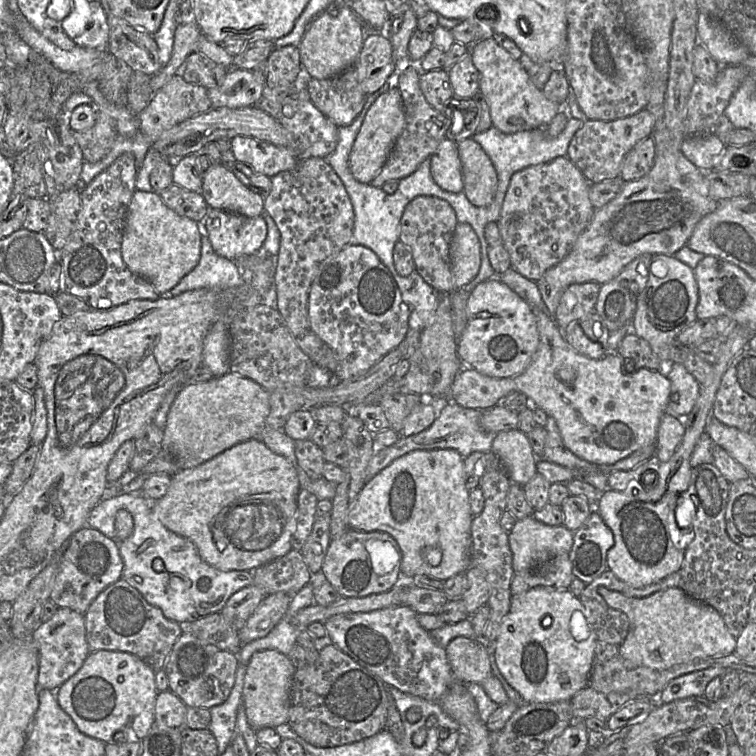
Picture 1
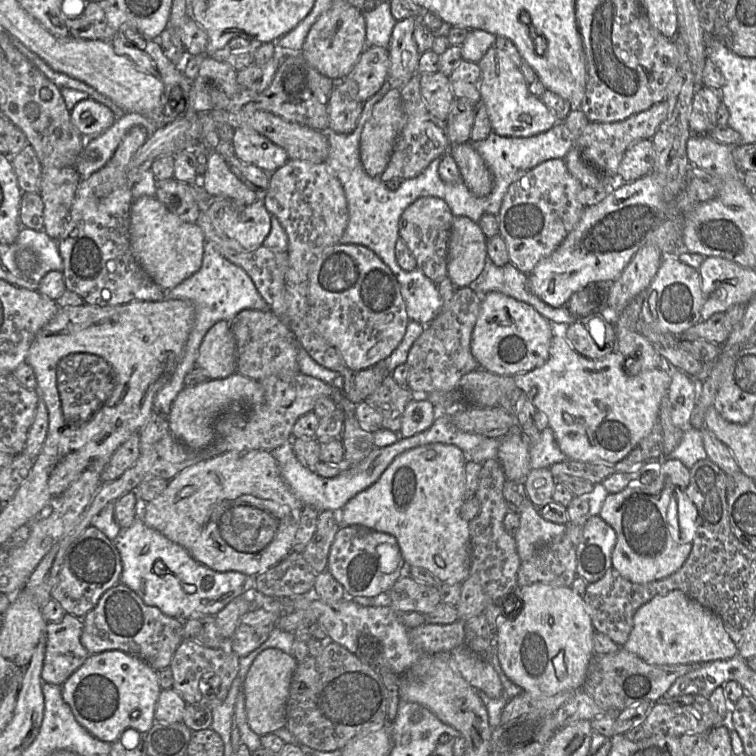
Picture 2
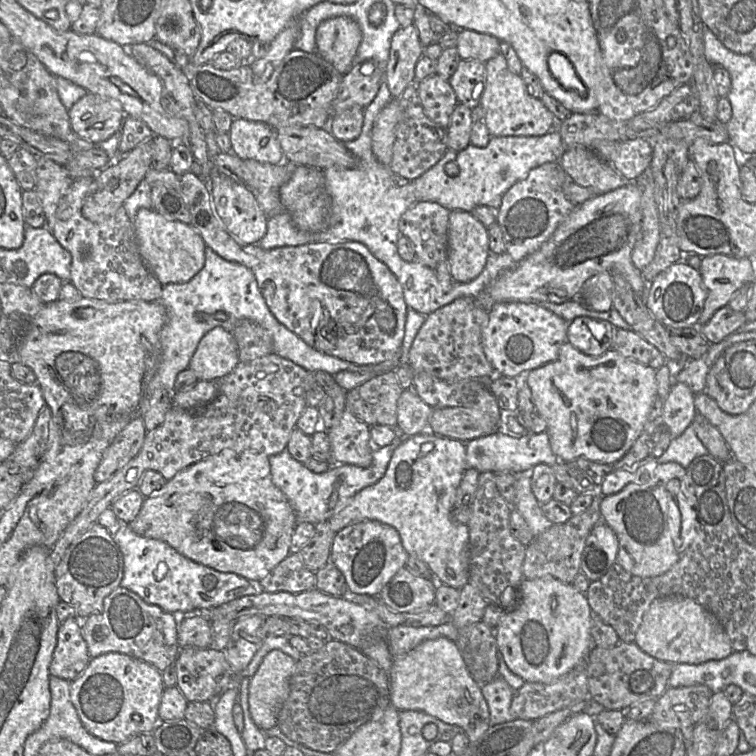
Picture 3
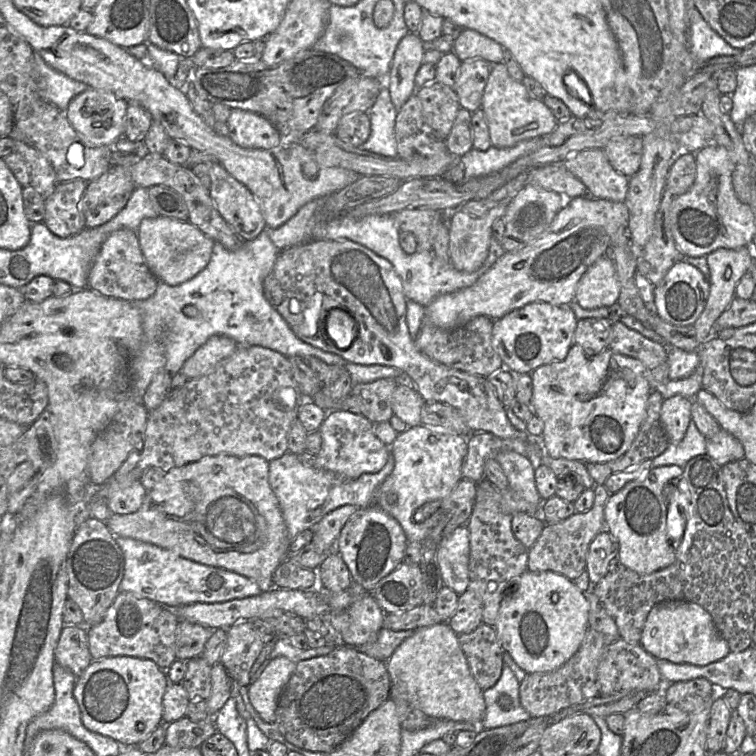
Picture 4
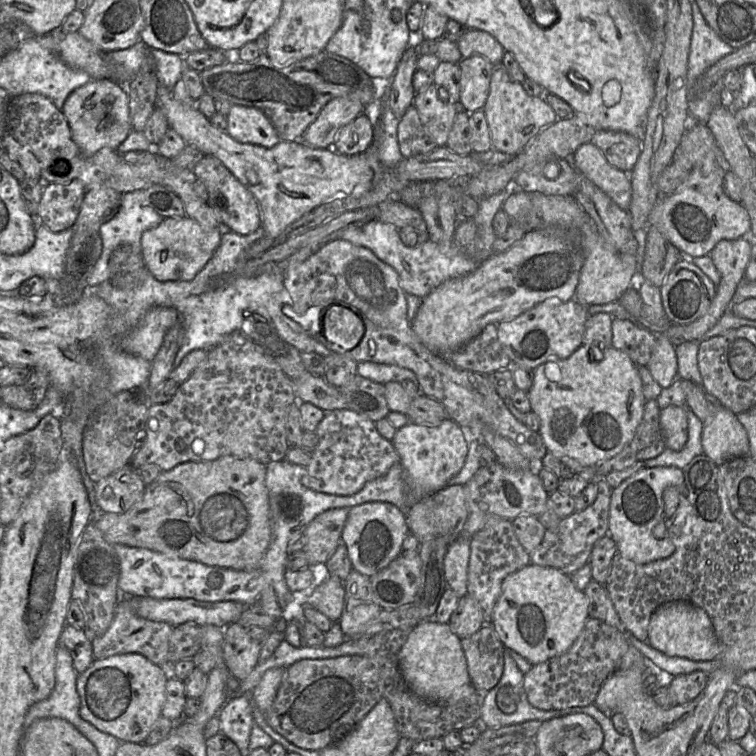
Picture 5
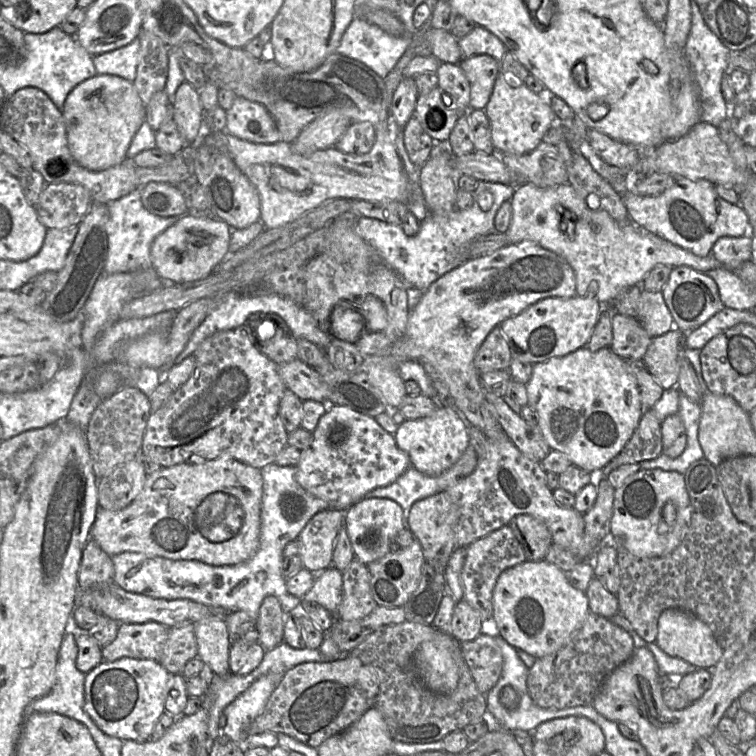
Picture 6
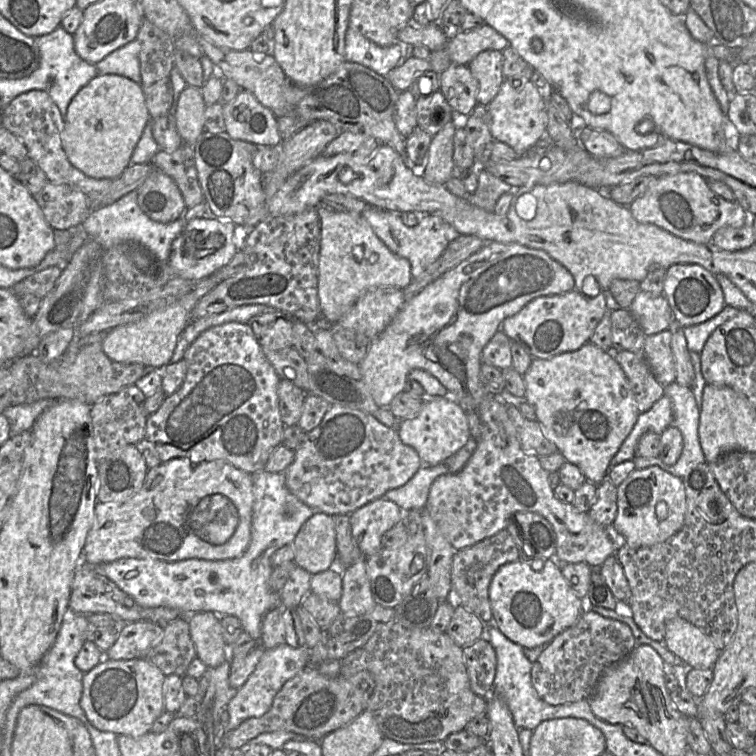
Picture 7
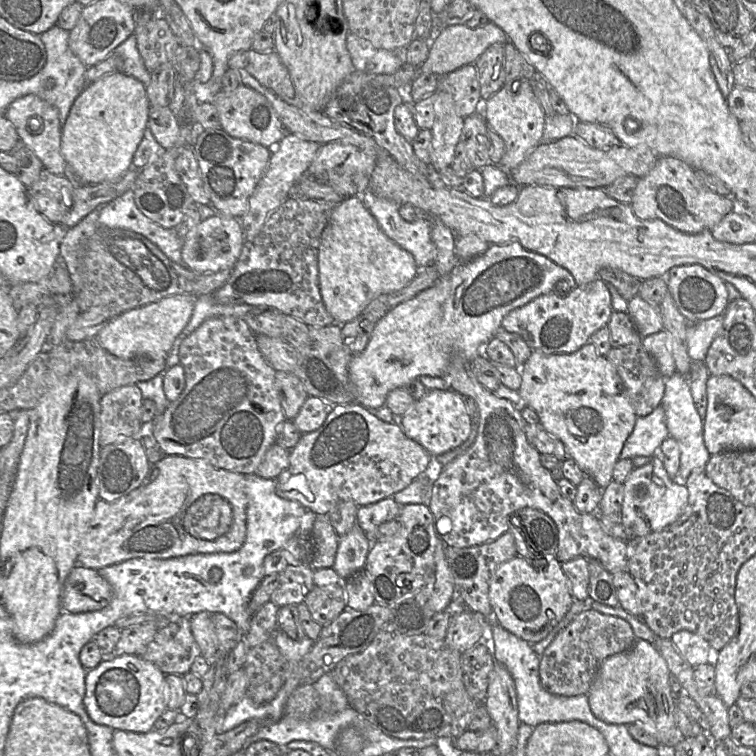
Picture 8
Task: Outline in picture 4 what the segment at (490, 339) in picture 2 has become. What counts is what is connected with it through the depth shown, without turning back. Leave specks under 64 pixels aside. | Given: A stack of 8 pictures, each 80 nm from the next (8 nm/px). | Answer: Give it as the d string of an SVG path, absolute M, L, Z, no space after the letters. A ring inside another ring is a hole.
M532 302L494 320L492 346L501 357L504 368L515 374L530 373L541 365L564 360L569 348L574 343L574 333L578 321L569 304L554 305L547 302Z

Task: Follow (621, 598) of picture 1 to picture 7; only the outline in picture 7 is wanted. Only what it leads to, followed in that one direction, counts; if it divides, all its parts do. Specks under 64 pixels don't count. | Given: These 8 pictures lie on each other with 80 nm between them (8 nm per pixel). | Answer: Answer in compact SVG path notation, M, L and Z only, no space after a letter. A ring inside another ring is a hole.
M683 618L666 622L663 643L687 668L712 668L719 657L713 641Z

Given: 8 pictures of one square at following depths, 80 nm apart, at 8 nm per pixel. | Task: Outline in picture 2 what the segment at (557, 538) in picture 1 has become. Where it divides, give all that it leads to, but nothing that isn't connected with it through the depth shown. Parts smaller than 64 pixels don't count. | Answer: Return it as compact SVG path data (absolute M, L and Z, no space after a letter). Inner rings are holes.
M530 500L525 503L519 516L519 528L513 537L521 561L529 559L539 545L561 536L566 530L565 524L545 520Z

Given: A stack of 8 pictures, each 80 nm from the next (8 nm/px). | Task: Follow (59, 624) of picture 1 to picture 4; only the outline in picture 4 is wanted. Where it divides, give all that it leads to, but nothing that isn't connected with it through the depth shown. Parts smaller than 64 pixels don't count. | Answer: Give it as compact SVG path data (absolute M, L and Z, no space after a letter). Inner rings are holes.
M65 624L54 651L55 662L72 671L78 678L93 661L84 625Z

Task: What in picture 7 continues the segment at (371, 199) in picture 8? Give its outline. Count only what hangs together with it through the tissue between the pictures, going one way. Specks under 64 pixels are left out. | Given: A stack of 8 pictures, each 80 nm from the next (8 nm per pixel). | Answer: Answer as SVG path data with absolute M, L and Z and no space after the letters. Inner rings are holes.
M366 208L361 214L371 225L375 234L397 256L406 258L411 265L412 278L419 276L429 265L436 261L449 243L458 236L456 230L439 216L420 215L415 226L406 226L397 211Z

